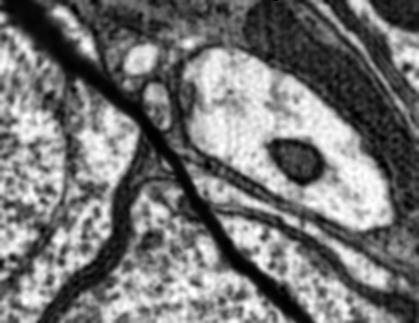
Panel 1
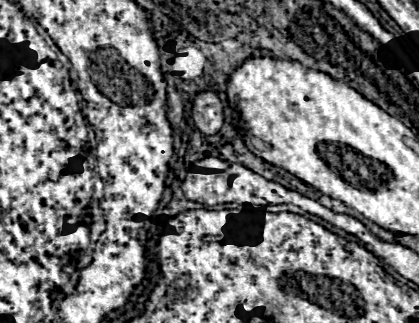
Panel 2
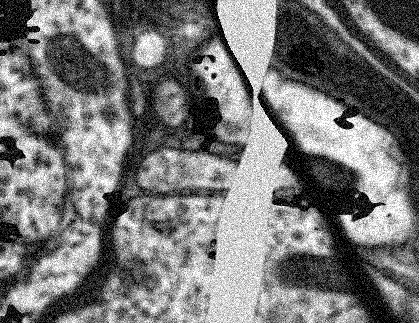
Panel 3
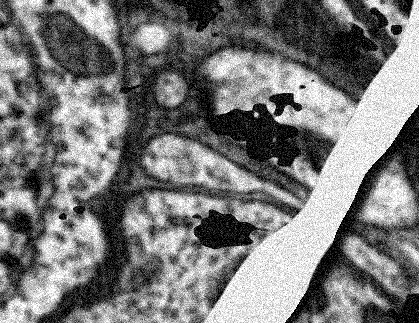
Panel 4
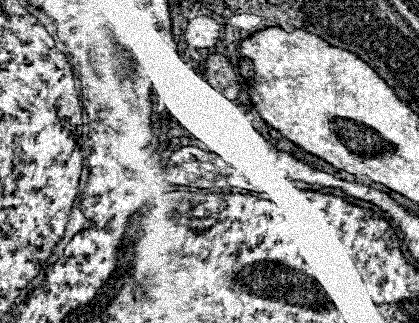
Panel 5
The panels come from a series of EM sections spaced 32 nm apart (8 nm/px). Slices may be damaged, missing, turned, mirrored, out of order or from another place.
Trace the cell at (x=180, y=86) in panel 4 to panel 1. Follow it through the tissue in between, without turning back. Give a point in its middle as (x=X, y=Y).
(x=157, y=109)

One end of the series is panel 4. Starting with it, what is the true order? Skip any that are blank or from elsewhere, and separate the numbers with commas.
4, 2, 3, 5, 1

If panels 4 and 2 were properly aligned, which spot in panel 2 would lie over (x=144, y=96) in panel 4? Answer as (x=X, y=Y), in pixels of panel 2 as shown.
(x=188, y=123)

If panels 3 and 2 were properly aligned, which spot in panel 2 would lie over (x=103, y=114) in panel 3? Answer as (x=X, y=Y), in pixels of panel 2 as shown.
(x=139, y=124)

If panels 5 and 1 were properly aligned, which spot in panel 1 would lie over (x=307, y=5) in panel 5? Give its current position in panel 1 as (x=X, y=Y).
(x=248, y=26)

